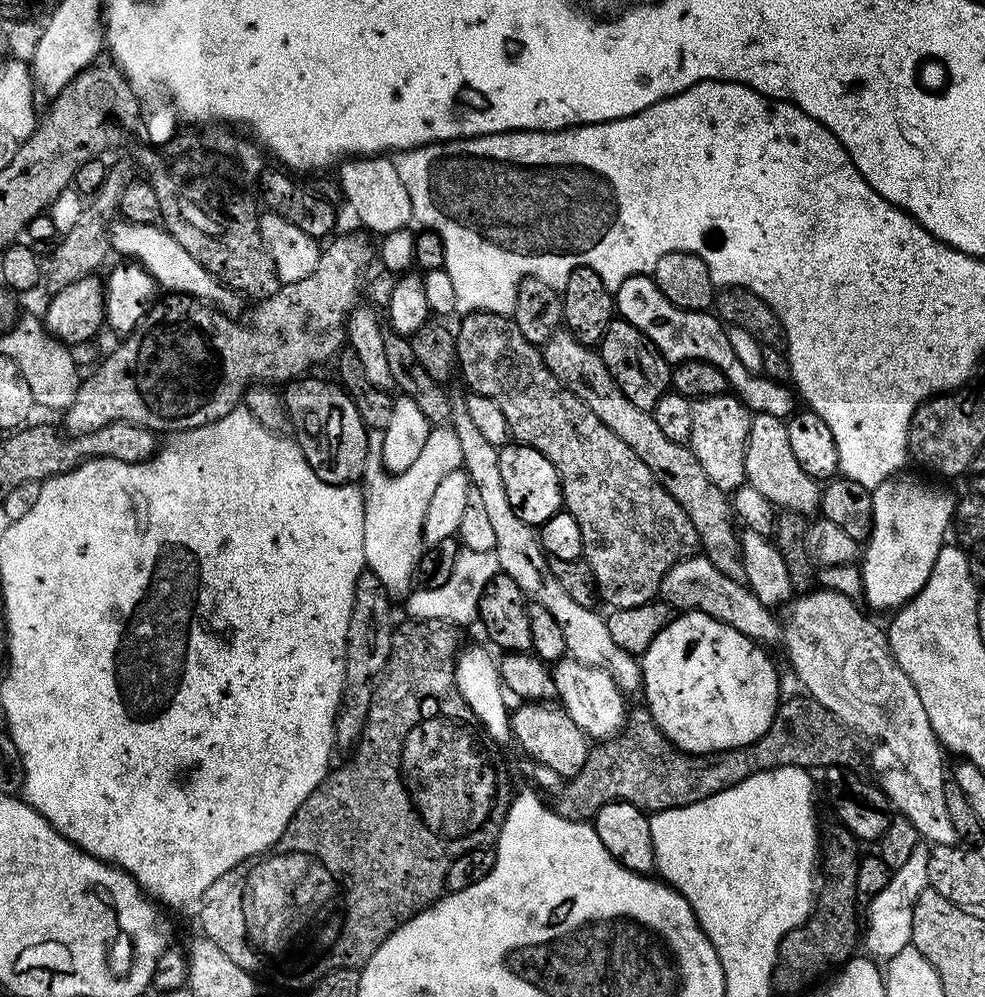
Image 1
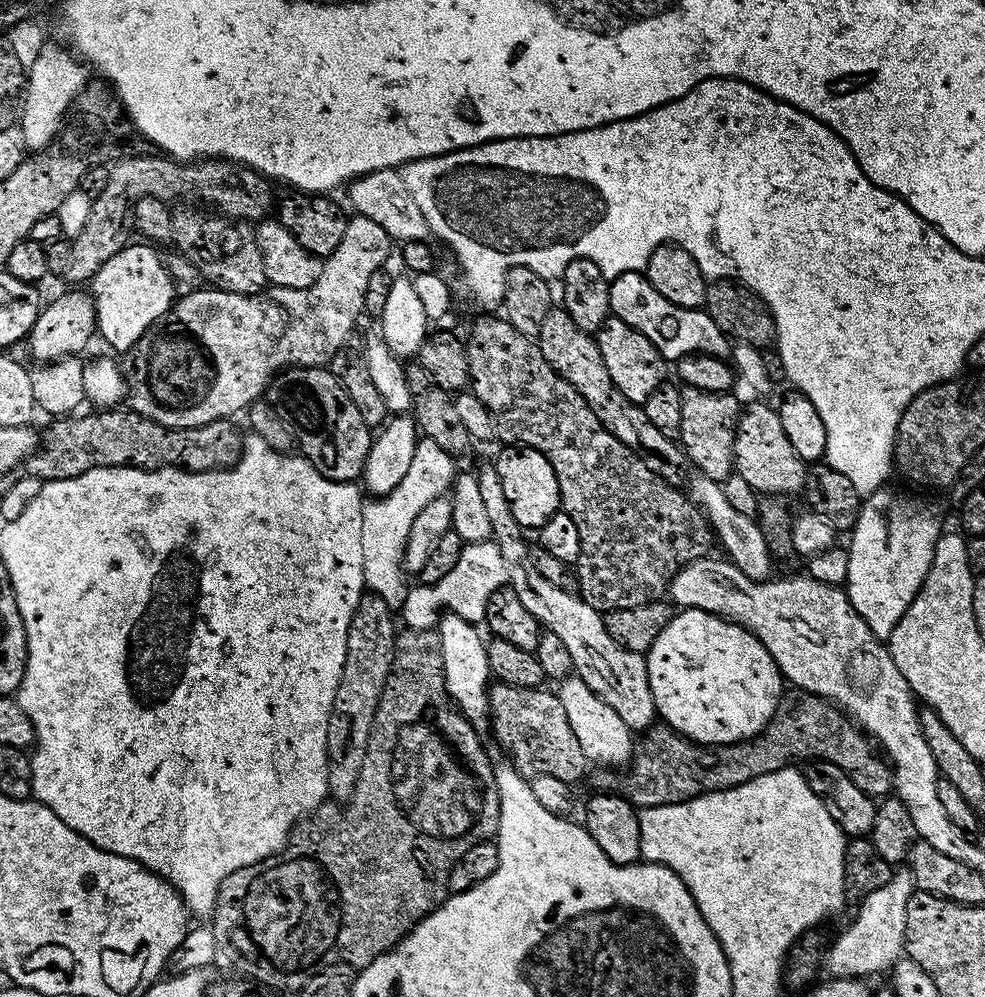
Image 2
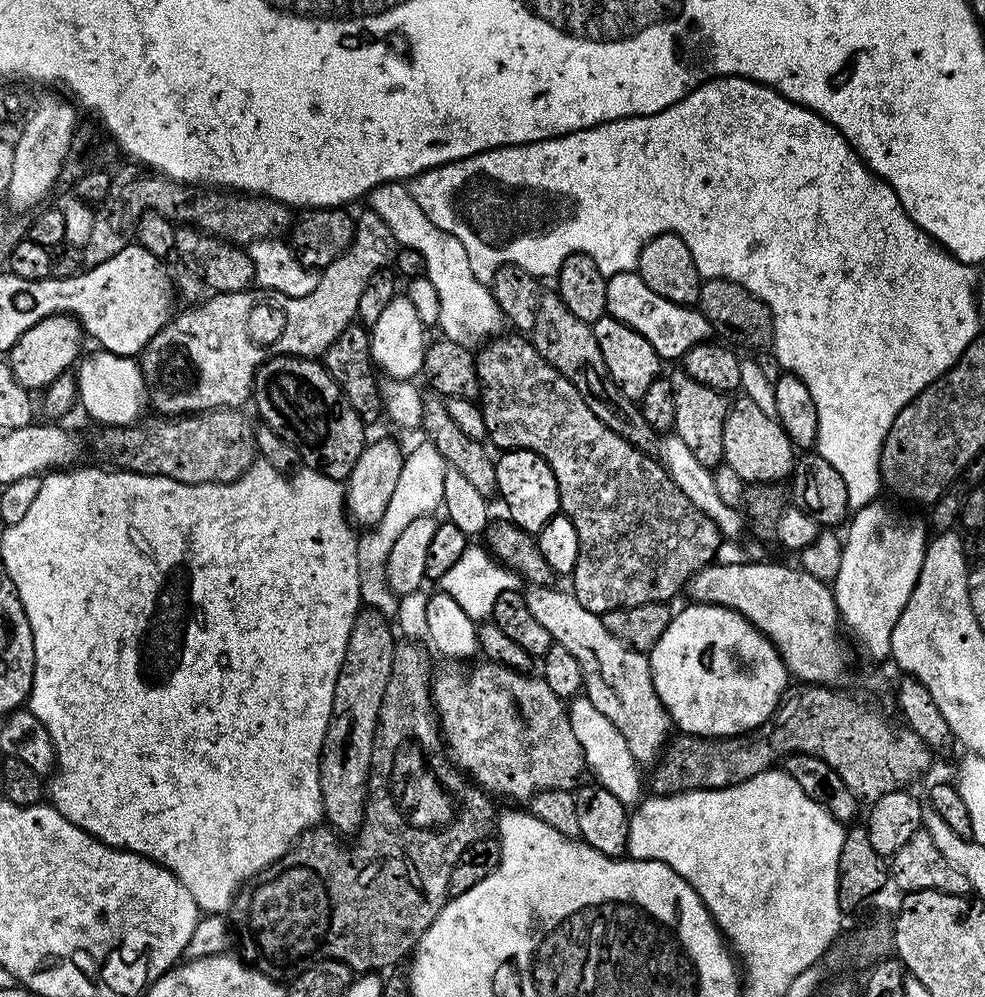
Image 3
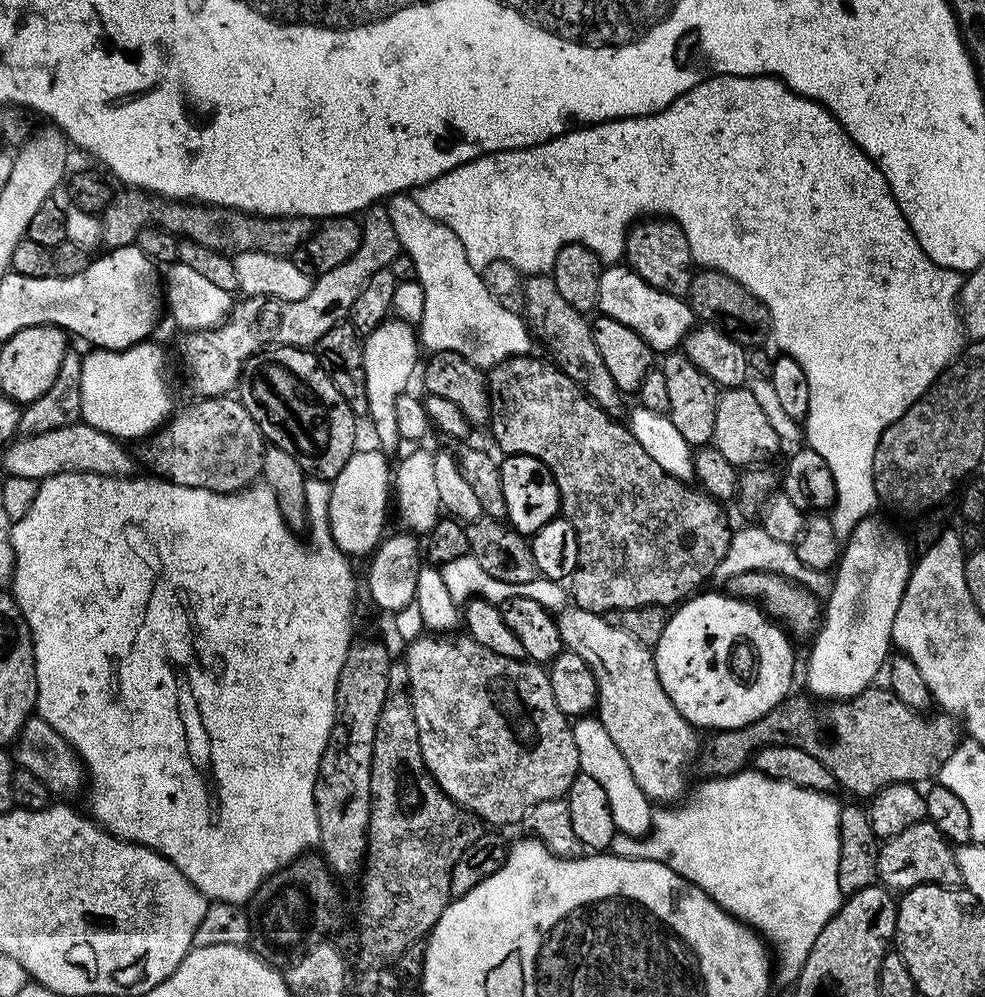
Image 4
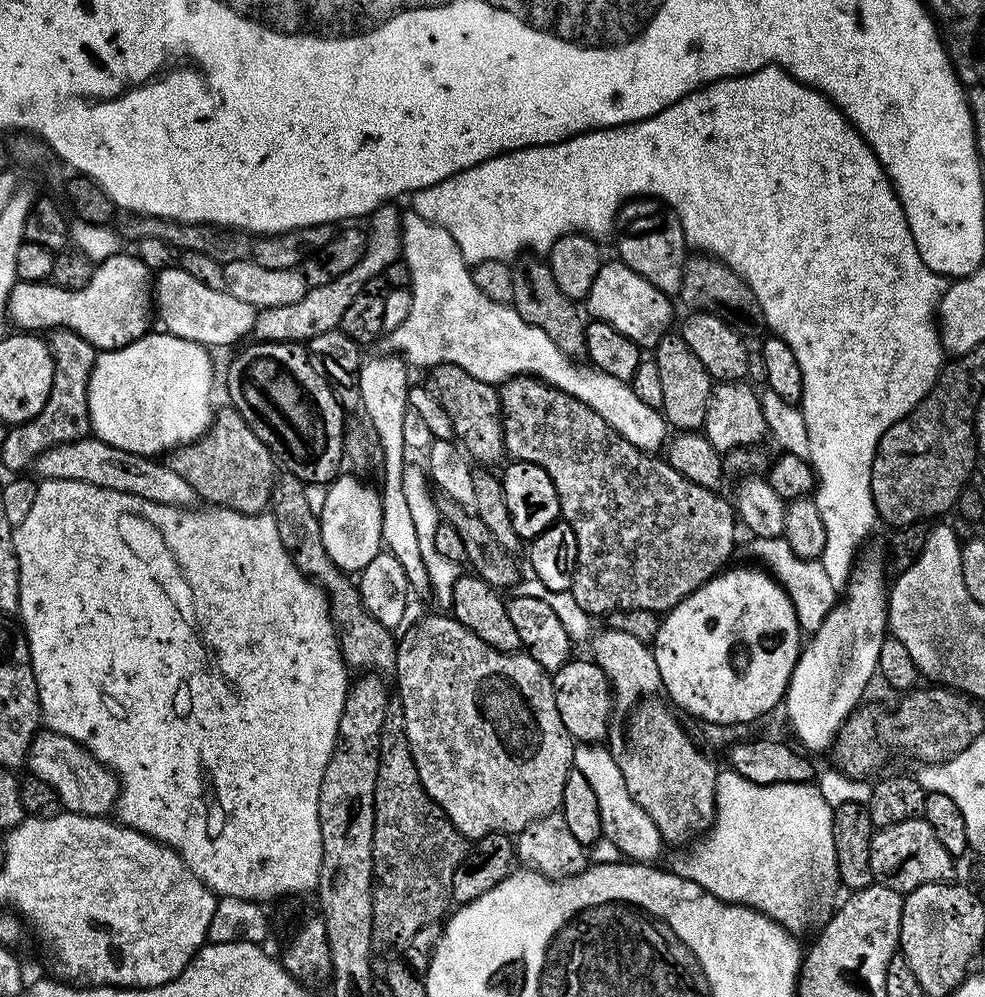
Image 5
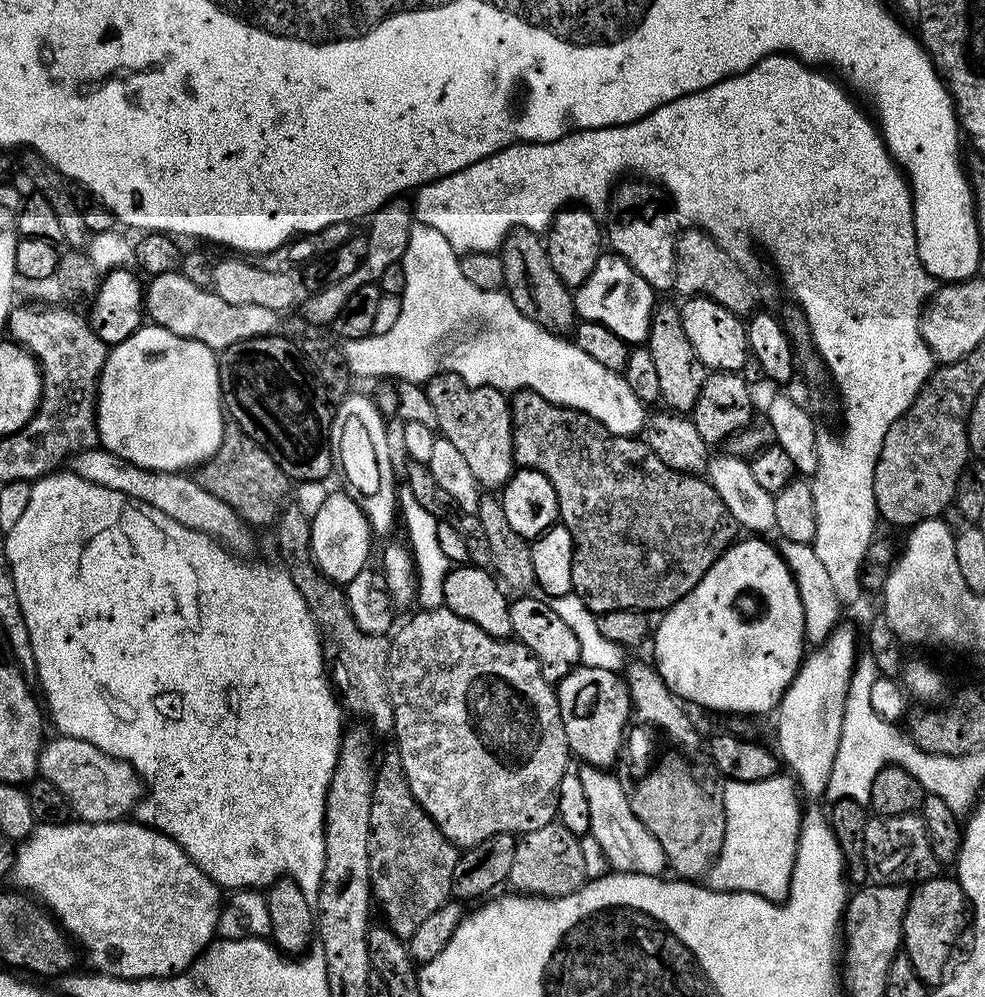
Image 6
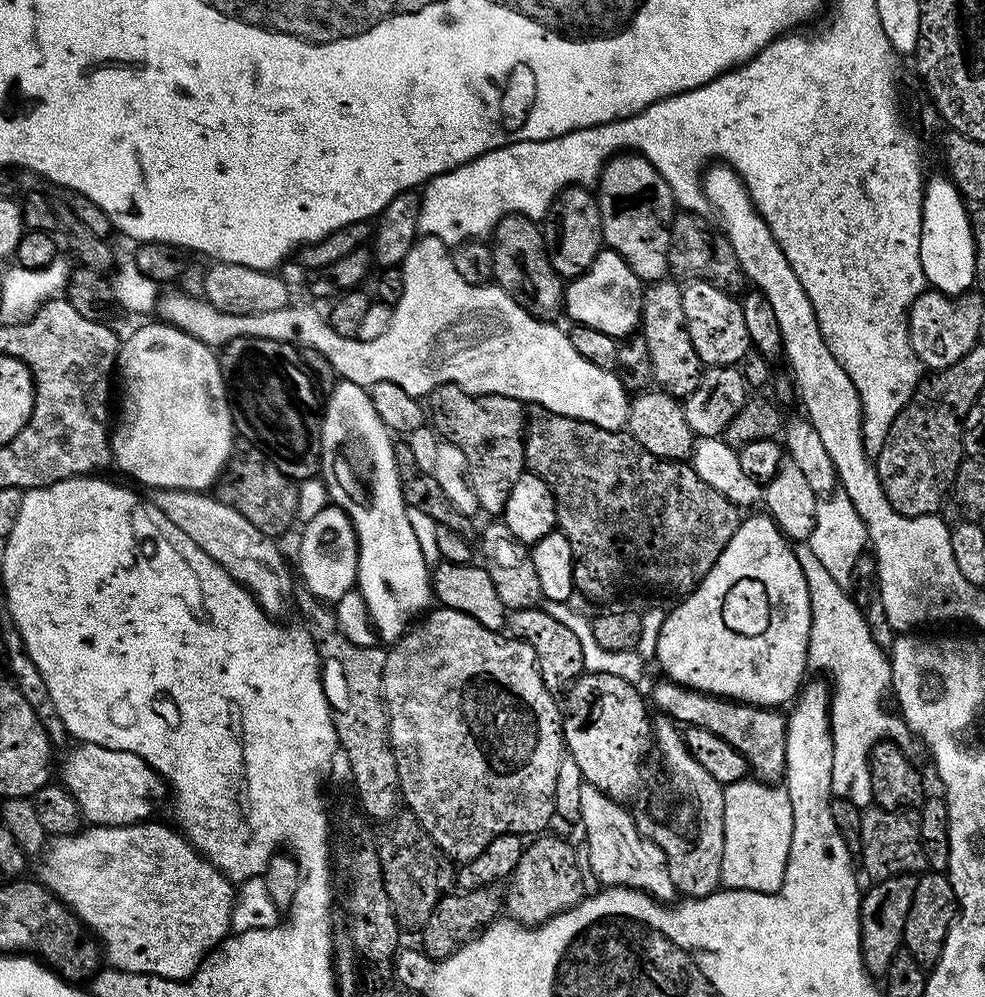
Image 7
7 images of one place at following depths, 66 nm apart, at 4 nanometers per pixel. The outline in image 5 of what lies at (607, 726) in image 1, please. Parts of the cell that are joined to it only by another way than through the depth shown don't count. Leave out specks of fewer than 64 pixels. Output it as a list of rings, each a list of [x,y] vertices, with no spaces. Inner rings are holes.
[[[580,742],[574,747],[574,758],[572,759],[573,769],[582,774],[586,774],[586,782],[590,782],[591,789],[594,790],[594,798],[598,798],[598,818],[600,819],[600,831],[603,839],[609,840],[618,851],[621,857],[632,862],[652,862],[660,852],[662,837],[658,826],[630,798],[626,790],[626,778],[622,778],[622,770],[618,770],[616,758],[603,743],[600,742]]]

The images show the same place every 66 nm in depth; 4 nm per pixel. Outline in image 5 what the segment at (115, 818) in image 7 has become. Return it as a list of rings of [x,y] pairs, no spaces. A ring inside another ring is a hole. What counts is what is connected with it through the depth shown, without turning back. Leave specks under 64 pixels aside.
[[[51,730],[37,731],[28,747],[26,768],[31,775],[41,778],[56,792],[61,807],[80,816],[103,816],[113,811],[120,793],[119,780],[90,750],[86,750],[74,738]]]

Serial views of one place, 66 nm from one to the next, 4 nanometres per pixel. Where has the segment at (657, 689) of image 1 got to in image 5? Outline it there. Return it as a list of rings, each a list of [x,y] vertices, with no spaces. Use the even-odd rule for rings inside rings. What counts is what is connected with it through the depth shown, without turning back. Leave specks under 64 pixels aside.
[[[759,567],[731,568],[713,576],[670,609],[661,619],[660,629],[651,645],[658,662],[660,683],[663,691],[668,691],[667,699],[681,713],[689,712],[697,721],[717,726],[748,724],[766,715],[775,704],[777,707],[784,699],[802,651],[800,617],[787,590]]]

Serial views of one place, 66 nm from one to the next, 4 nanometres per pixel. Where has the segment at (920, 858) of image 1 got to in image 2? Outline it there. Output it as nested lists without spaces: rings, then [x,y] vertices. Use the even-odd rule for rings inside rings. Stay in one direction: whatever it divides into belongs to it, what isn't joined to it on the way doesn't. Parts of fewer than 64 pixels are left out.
[[[900,868],[893,871],[891,879],[885,886],[864,896],[859,901],[860,906],[854,922],[833,942],[824,960],[824,968],[828,972],[826,974],[833,979],[866,978],[868,974],[882,971],[885,973],[891,969],[894,962],[903,953],[906,932],[906,903],[909,902],[915,891],[912,872],[907,868]]]

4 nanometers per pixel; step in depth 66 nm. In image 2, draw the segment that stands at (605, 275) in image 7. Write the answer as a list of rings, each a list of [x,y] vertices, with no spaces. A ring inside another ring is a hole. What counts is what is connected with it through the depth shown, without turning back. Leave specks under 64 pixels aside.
[[[623,272],[621,276],[611,277],[610,290],[611,315],[622,318],[634,330],[646,334],[650,342],[662,353],[665,361],[675,362],[688,352],[705,352],[711,356],[727,357],[730,352],[730,341],[718,326],[714,326],[714,318],[698,308],[674,306],[650,286],[647,275],[638,272]]]

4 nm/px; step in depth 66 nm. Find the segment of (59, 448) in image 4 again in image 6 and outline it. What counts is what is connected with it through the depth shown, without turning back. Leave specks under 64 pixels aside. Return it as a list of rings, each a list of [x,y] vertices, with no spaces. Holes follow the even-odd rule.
[[[97,446],[79,452],[70,461],[71,471],[78,478],[86,478],[86,482],[94,482],[94,486],[106,486],[106,490],[118,490],[118,494],[126,494],[130,498],[140,500],[146,506],[154,506],[154,510],[162,510],[174,522],[182,522],[190,530],[198,530],[202,534],[220,541],[233,554],[248,554],[252,548],[253,529],[233,508],[226,506],[222,498],[214,498],[210,490],[200,484],[199,479],[180,472],[155,472],[142,466],[134,466],[134,462],[126,462],[126,458],[118,458],[118,454],[108,452],[103,446]]]

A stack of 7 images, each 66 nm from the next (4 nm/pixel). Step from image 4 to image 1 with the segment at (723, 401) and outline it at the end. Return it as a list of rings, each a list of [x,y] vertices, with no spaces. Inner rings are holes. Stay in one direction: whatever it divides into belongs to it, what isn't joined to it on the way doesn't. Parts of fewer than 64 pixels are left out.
[[[753,415],[750,422],[750,434],[746,442],[746,483],[754,486],[764,497],[785,512],[797,512],[805,518],[812,518],[820,511],[821,485],[794,458],[790,450],[790,434],[787,423],[779,416]]]

